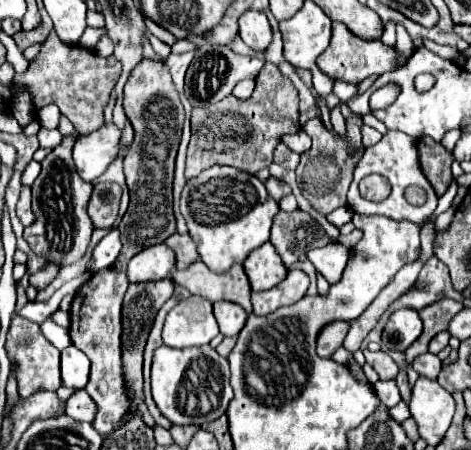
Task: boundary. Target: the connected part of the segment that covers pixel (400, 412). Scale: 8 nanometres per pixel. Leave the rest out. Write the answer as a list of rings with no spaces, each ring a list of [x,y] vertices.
[[[399,402],[397,406],[393,406],[393,408],[389,410],[389,414],[391,414],[391,418],[393,418],[393,420],[397,420],[397,422],[403,422],[403,420],[407,420],[407,418],[411,416],[409,406],[407,406],[405,402]]]

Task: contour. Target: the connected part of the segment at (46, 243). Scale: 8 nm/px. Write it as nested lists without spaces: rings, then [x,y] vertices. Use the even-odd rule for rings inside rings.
[[[65,136],[63,142],[43,160],[43,170],[31,186],[35,222],[23,232],[23,238],[27,240],[31,250],[47,250],[45,260],[53,260],[63,266],[79,262],[83,258],[93,232],[93,224],[87,216],[87,204],[93,186],[77,176],[71,156],[73,144],[75,140],[71,136]]]

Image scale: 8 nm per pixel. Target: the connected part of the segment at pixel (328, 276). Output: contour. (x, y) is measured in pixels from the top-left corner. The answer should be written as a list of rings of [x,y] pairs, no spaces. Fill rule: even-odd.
[[[335,242],[335,244],[327,244],[323,248],[315,248],[307,256],[315,264],[317,272],[329,284],[337,284],[341,280],[343,270],[345,270],[345,264],[347,264],[347,258],[349,258],[349,250],[343,244]]]

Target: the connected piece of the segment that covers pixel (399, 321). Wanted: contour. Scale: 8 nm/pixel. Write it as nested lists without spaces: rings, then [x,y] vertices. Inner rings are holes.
[[[409,308],[395,310],[383,328],[381,344],[387,350],[401,350],[403,352],[419,338],[421,330],[423,330],[423,324],[421,324],[421,318],[415,310],[409,310]]]

